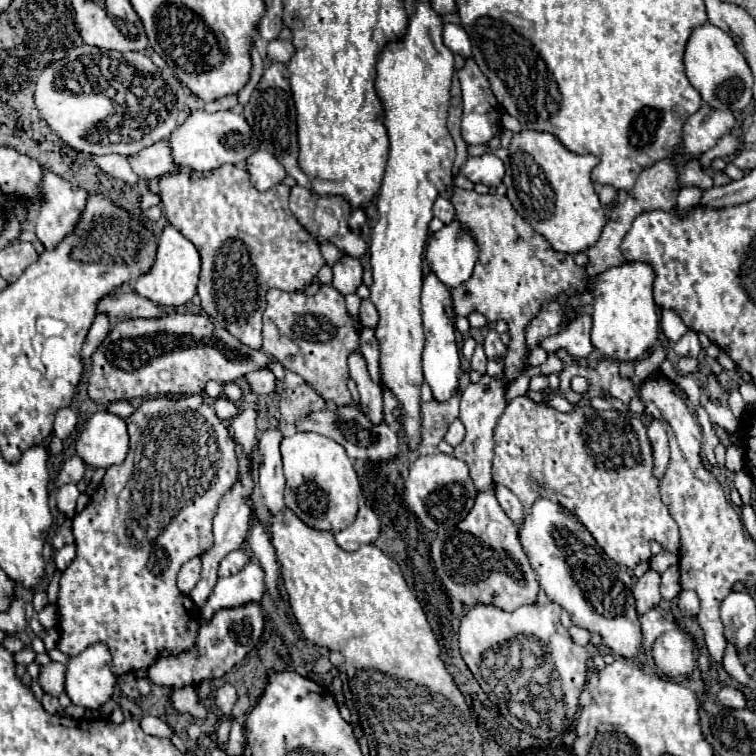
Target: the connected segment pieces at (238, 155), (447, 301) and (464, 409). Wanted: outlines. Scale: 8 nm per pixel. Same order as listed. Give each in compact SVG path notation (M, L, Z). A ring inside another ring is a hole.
M191 110L187 120L173 130L167 140L171 148L173 160L179 166L187 166L197 172L211 172L223 164L239 164L245 162L247 156L259 148L259 142L253 138L251 126L239 112L205 112L205 110Z
M427 272L423 278L423 292L421 292L421 310L423 310L423 326L425 326L425 352L423 352L423 374L425 382L431 386L435 400L449 400L459 384L459 348L455 338L455 320L451 314L451 292L449 288L433 274Z
M483 374L479 382L471 382L463 394L461 394L461 422L465 426L465 438L459 446L455 446L455 456L463 460L469 466L471 478L477 486L477 490L493 490L493 478L491 478L491 460L493 460L493 430L497 426L497 420L501 418L507 400L507 374L499 376L489 376Z

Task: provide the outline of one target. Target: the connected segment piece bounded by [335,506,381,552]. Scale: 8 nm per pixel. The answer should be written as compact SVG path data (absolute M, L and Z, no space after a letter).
M361 506L355 522L349 528L335 534L335 542L345 552L355 552L361 544L375 542L379 536L379 530L381 530L379 516L369 506Z

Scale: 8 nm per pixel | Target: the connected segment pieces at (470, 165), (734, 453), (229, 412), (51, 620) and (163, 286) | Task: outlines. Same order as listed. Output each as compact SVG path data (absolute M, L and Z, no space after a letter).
M485 152L483 156L477 156L477 158L469 158L465 162L465 166L461 166L459 170L461 176L465 176L467 180L471 180L473 184L485 184L489 188L495 188L501 184L503 180L503 174L505 174L505 166L503 162L491 154L491 152Z
M727 446L727 460L725 466L731 472L737 472L743 468L743 450L739 446Z
M219 398L215 400L215 410L217 410L217 416L219 418L233 418L237 412L239 412L239 406L227 398Z
M49 604L41 614L39 614L39 622L43 624L45 630L53 628L57 624L57 606L55 604Z
M165 224L159 242L157 242L157 254L155 254L155 262L149 268L149 272L145 272L143 276L137 278L135 282L135 290L137 294L149 298L155 304L163 304L163 306L183 306L187 304L193 294L197 292L197 280L199 280L199 252L197 248L171 224Z

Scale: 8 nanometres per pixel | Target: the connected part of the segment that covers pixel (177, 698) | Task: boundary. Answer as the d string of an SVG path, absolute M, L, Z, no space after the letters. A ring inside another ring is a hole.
M194 685L179 688L171 694L171 702L179 712L189 712L193 718L207 718L207 710L205 706L201 706L201 702L197 698L196 687Z

